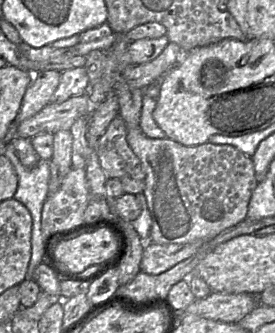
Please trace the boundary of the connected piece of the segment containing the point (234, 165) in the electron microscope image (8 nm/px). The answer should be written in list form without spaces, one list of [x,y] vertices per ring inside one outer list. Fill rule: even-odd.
[[[140,128],[127,129],[126,138],[145,172],[143,194],[151,215],[151,242],[211,240],[247,218],[249,200],[259,182],[252,159],[237,148],[209,142],[184,146],[168,138],[148,138]]]

